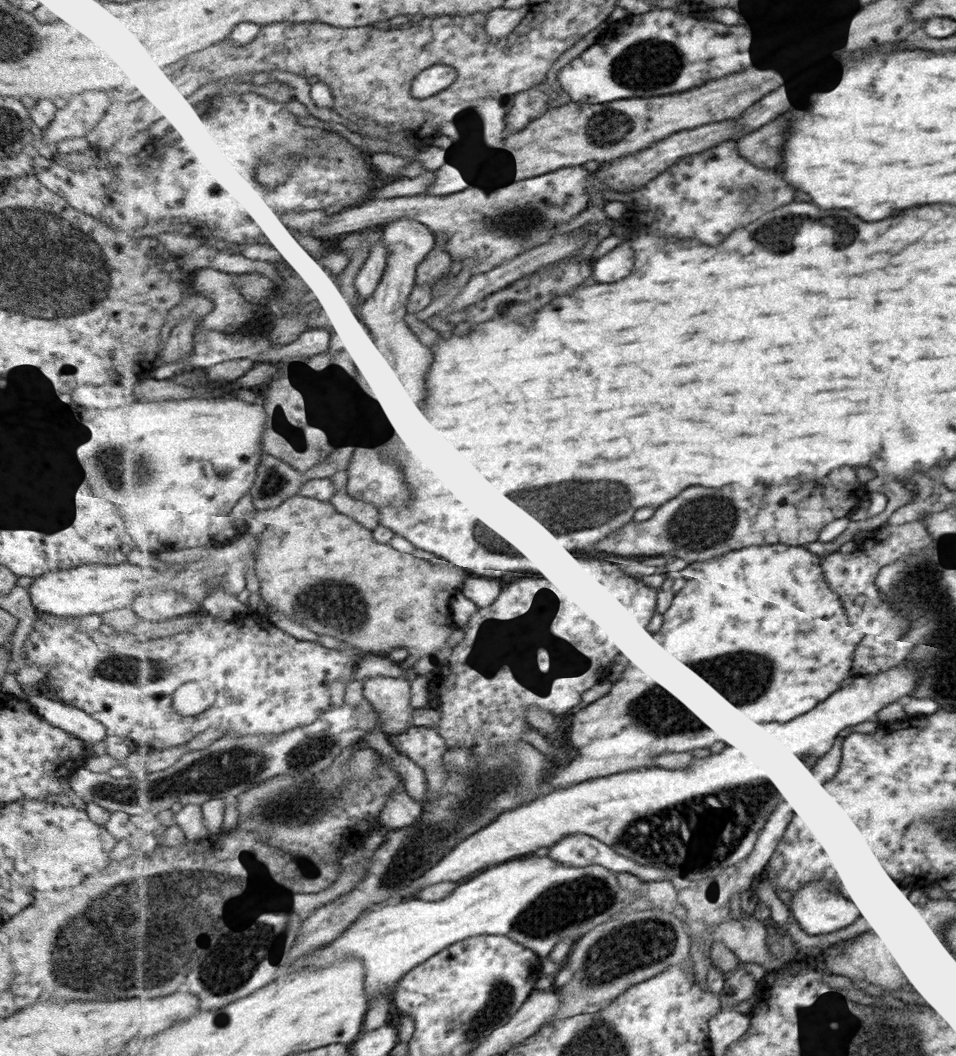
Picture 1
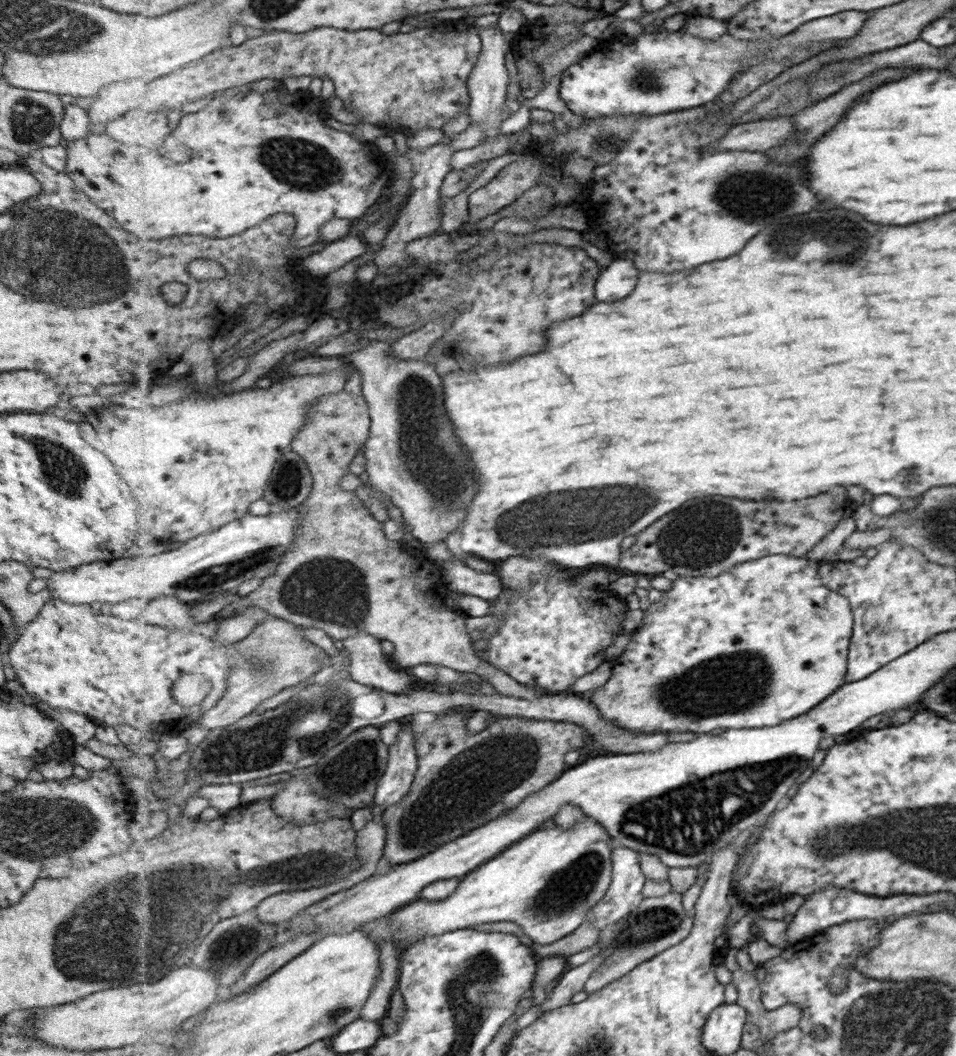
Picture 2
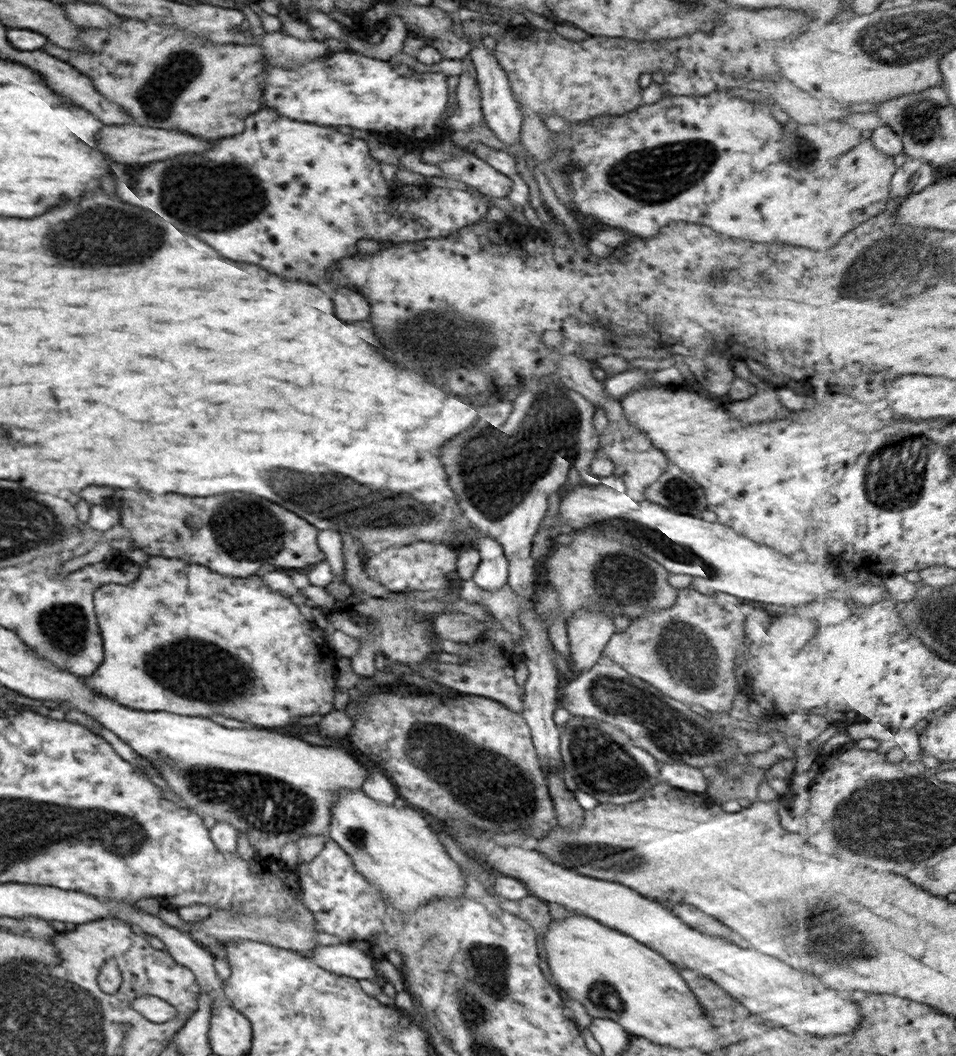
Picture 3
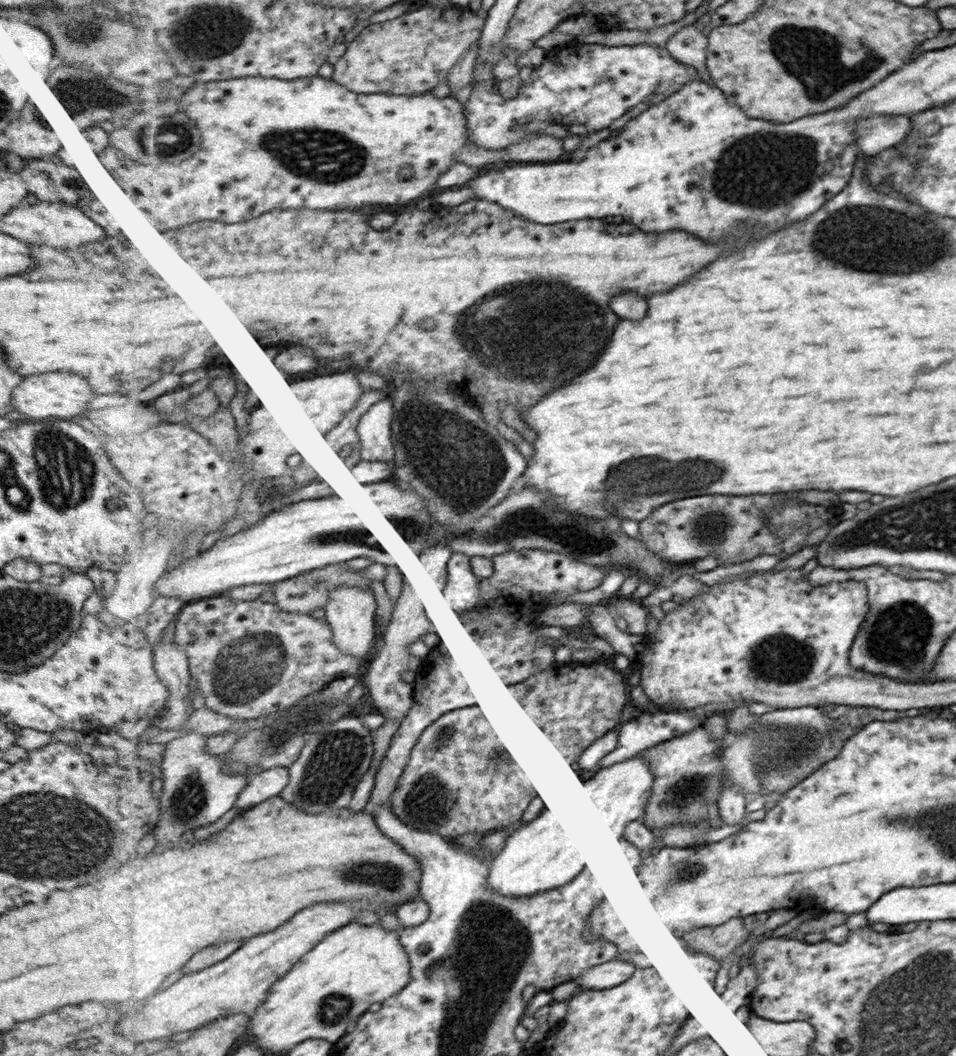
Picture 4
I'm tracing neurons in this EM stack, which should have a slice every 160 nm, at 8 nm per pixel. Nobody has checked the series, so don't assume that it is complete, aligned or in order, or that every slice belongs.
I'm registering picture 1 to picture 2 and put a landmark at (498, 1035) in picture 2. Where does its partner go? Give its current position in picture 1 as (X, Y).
(498, 1045)

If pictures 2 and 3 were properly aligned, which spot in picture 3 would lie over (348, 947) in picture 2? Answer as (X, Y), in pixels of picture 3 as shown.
(597, 940)

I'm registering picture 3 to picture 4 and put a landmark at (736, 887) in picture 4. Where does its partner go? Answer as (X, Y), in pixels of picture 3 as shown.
(222, 890)

